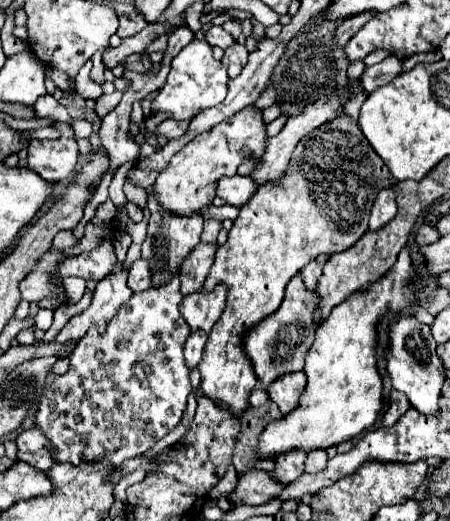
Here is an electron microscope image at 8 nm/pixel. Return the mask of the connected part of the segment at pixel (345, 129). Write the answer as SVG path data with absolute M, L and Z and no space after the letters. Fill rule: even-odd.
M343 116L315 128L315 132L301 140L281 186L265 184L243 204L227 242L217 248L215 262L203 284L203 290L213 290L219 282L229 286L225 310L207 338L203 360L199 362L201 390L209 400L215 404L223 402L235 418L243 416L251 390L257 384L253 366L243 352L243 334L281 306L287 282L309 260L353 246L367 232L369 210L377 192L393 184L391 172L377 158L359 124ZM295 160L301 160L303 172L299 172ZM307 178L313 184L317 204L311 200Z

